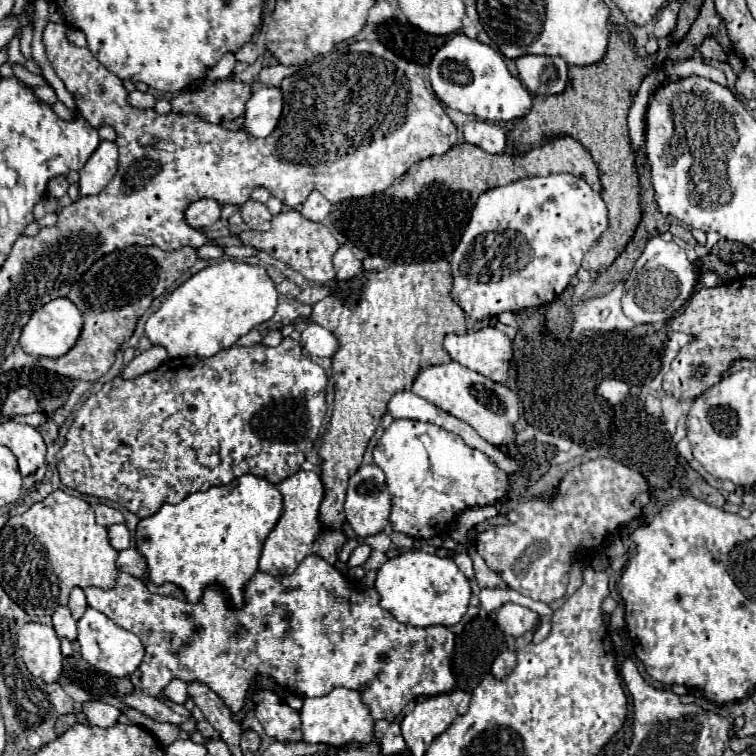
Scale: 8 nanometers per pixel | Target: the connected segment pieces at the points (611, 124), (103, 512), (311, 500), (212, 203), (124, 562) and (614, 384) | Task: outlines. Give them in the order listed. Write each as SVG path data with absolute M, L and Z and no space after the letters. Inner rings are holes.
M618 32L610 34L610 42L606 54L600 62L590 66L570 66L568 70L568 86L562 94L554 96L534 96L532 108L524 118L512 122L512 130L506 138L508 154L524 154L530 148L542 146L558 136L576 138L594 158L600 180L602 180L602 198L608 206L608 230L598 238L592 250L584 256L582 266L592 272L604 272L618 254L630 242L638 222L640 222L640 184L634 164L634 152L630 148L626 116L632 104L632 94L638 90L642 74L648 74L648 62L636 54L632 56L632 44L624 42ZM632 56L632 58L630 58Z
M96 504L94 506L94 514L96 514L96 520L100 526L112 526L112 524L118 524L118 522L124 522L124 516L122 512L106 506L106 504Z
M298 470L294 476L278 482L276 488L284 498L284 510L278 524L274 526L274 530L268 534L264 542L264 550L260 556L260 572L272 576L292 574L308 554L318 554L326 562L334 564L334 558L330 556L336 556L340 552L342 544L346 542L346 534L336 530L322 530L318 522L318 506L324 498L324 486L320 482L320 476L316 472Z
M202 198L190 204L190 208L186 210L186 222L192 228L208 228L216 220L220 220L220 212L222 212L222 206L216 200Z
M126 548L118 552L118 560L120 570L126 574L132 574L134 578L144 578L146 568L144 568L144 558L140 556L140 552L136 548Z
M602 380L596 388L596 392L608 400L610 404L618 404L628 394L628 384L620 380Z

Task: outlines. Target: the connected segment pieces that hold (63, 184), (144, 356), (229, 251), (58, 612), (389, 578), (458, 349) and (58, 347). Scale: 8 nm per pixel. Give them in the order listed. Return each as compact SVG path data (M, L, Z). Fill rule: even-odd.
M56 176L56 178L52 178L52 182L48 184L48 194L54 196L54 198L64 196L66 190L68 190L68 182L66 182L64 176Z
M152 346L150 350L138 354L128 366L126 370L122 372L122 378L136 378L144 372L150 372L150 370L156 370L156 366L164 364L168 360L168 352L162 348L162 346Z
M224 246L224 252L226 252L226 256L230 256L230 258L238 258L238 260L242 260L242 258L248 258L248 256L256 256L256 248L252 248L252 246Z
M58 606L52 614L52 626L60 638L76 640L76 620L66 606Z
M412 550L386 560L376 570L376 592L380 594L380 606L388 610L398 622L412 626L454 626L466 614L470 602L470 582L458 570L452 558L440 558L422 550Z
M484 326L462 336L448 334L442 346L454 362L494 382L506 382L512 360L512 342L498 328Z
M56 298L44 304L42 308L38 308L30 316L28 324L22 328L20 346L26 354L34 358L42 358L42 356L58 358L58 356L64 356L76 344L80 330L82 330L82 314L78 312L78 308L68 298Z

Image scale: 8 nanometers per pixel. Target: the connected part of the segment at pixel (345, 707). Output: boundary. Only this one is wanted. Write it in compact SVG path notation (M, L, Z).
M334 688L326 696L318 698L304 698L304 706L300 710L302 718L302 740L310 744L332 744L332 746L344 746L348 742L360 742L366 746L372 742L372 726L374 718L370 716L368 706L362 702L362 696L358 690L348 688Z

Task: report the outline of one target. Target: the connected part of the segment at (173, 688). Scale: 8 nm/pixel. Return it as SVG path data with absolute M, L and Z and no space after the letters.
M174 678L164 690L164 696L166 698L170 698L172 702L176 702L176 704L184 704L186 702L186 698L188 698L188 692L186 692L186 682L184 680L178 680L178 678Z

